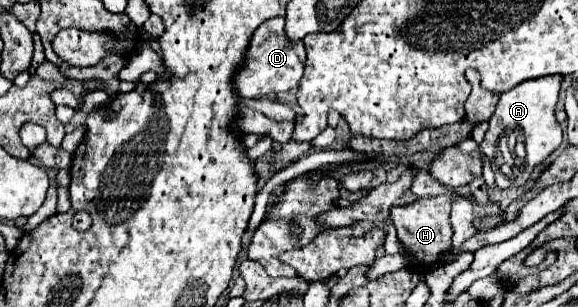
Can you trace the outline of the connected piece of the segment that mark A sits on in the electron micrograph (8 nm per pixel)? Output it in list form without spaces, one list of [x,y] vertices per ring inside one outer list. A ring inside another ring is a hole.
[[[558,74],[536,78],[536,80],[526,80],[518,86],[514,86],[512,90],[500,94],[500,100],[498,100],[498,106],[490,118],[490,128],[486,132],[484,142],[478,146],[478,144],[468,144],[468,140],[462,140],[456,146],[462,152],[474,152],[480,148],[490,158],[498,188],[506,190],[510,186],[522,186],[530,178],[534,166],[540,164],[562,142],[562,128],[554,118],[560,88],[562,88],[562,76],[558,76]],[[512,132],[516,132],[516,134],[522,132],[522,136],[524,136],[524,150],[526,150],[524,160],[512,158],[514,154],[510,154],[510,150],[514,146],[510,142]]]

